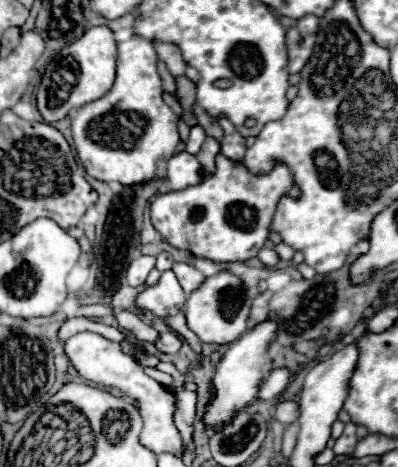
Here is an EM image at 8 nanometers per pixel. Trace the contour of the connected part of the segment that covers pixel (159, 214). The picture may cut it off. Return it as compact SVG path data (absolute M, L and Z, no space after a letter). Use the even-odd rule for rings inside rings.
M219 154L217 172L209 174L199 186L155 196L151 202L151 222L173 248L213 262L245 262L257 256L253 250L263 248L275 206L285 194L299 196L287 166L277 164L271 174L259 178L243 164L233 164Z

